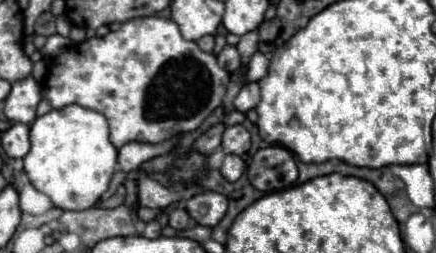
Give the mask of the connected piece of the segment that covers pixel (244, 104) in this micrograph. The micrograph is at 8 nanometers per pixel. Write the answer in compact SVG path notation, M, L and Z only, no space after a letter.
M245 83L245 87L241 87L239 95L233 101L233 107L237 111L247 113L249 109L253 109L259 103L259 83Z

